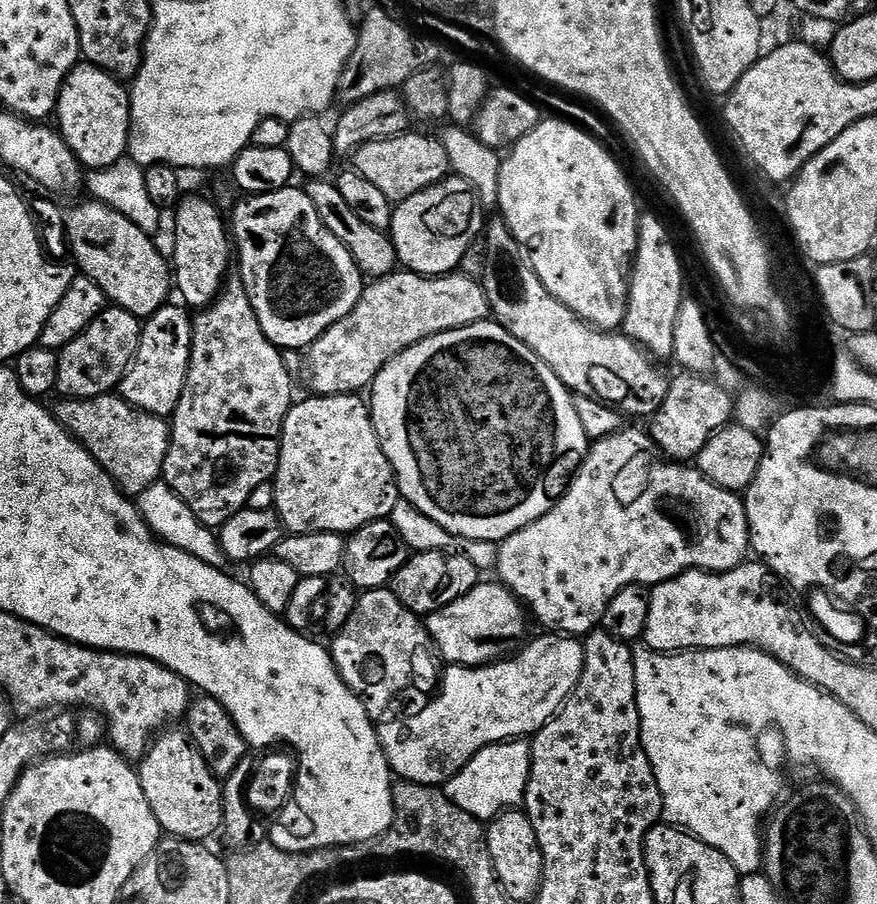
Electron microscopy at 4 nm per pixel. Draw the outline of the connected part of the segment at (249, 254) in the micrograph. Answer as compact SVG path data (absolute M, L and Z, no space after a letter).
M289 186L282 190L274 190L266 194L251 194L243 197L244 201L237 203L231 209L230 215L230 236L234 241L234 256L240 259L240 269L238 275L244 284L246 294L250 298L250 302L254 306L254 314L258 318L258 322L262 326L262 330L266 334L266 338L278 349L295 349L307 350L308 347L322 334L326 334L326 330L330 330L330 326L334 326L334 322L338 322L342 318L346 318L346 314L350 314L350 310L354 310L354 306L359 302L360 295L366 287L366 277L364 273L358 270L358 266L354 262L354 258L350 254L350 250L346 250L346 246L342 246L342 242L338 242L338 238L334 238L334 234L330 234L330 230L326 230L326 226L322 222L322 218L318 218L318 209L314 207L314 202L310 202L307 191L303 187Z

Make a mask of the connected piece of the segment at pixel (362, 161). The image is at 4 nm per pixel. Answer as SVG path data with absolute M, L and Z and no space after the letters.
M409 130L402 136L391 136L385 140L366 142L354 153L354 170L362 174L373 186L378 186L382 194L393 202L399 202L434 186L449 175L447 154L439 139L419 136L415 130Z

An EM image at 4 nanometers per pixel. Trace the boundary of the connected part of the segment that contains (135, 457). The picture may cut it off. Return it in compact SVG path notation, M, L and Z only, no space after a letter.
M118 394L95 396L89 400L57 399L54 415L86 451L102 466L116 487L129 498L135 498L146 486L161 479L168 443L172 440L169 421L127 404Z

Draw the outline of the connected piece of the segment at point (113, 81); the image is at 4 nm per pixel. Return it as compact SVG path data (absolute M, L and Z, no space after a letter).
M81 62L73 68L60 91L55 119L60 119L58 131L85 169L114 166L125 159L130 130L130 92L121 81L97 64Z

